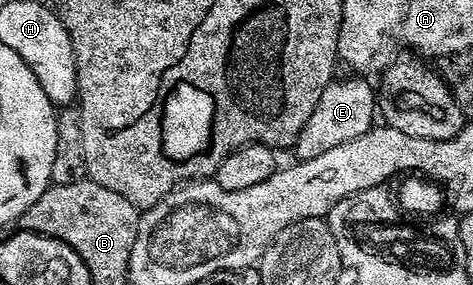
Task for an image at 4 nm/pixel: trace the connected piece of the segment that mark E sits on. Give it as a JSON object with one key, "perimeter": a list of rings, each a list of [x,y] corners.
{"perimeter":[[[353,78],[357,80],[345,80],[334,82],[323,90],[323,98],[319,98],[319,106],[311,113],[311,118],[307,118],[307,126],[299,134],[295,145],[297,160],[310,160],[323,154],[326,150],[331,150],[335,146],[340,146],[342,142],[351,142],[367,130],[374,127],[375,113],[379,108],[379,100],[375,95],[375,88],[368,84],[368,79]]]}

